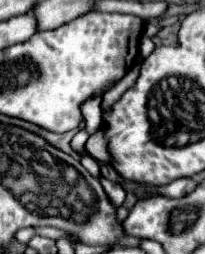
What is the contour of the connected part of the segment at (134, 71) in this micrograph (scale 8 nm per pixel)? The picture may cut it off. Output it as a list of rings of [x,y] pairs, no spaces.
[[[135,65],[129,70],[126,75],[115,84],[106,94],[104,94],[104,100],[102,100],[102,108],[110,108],[120,96],[128,89],[138,78],[140,65]]]

